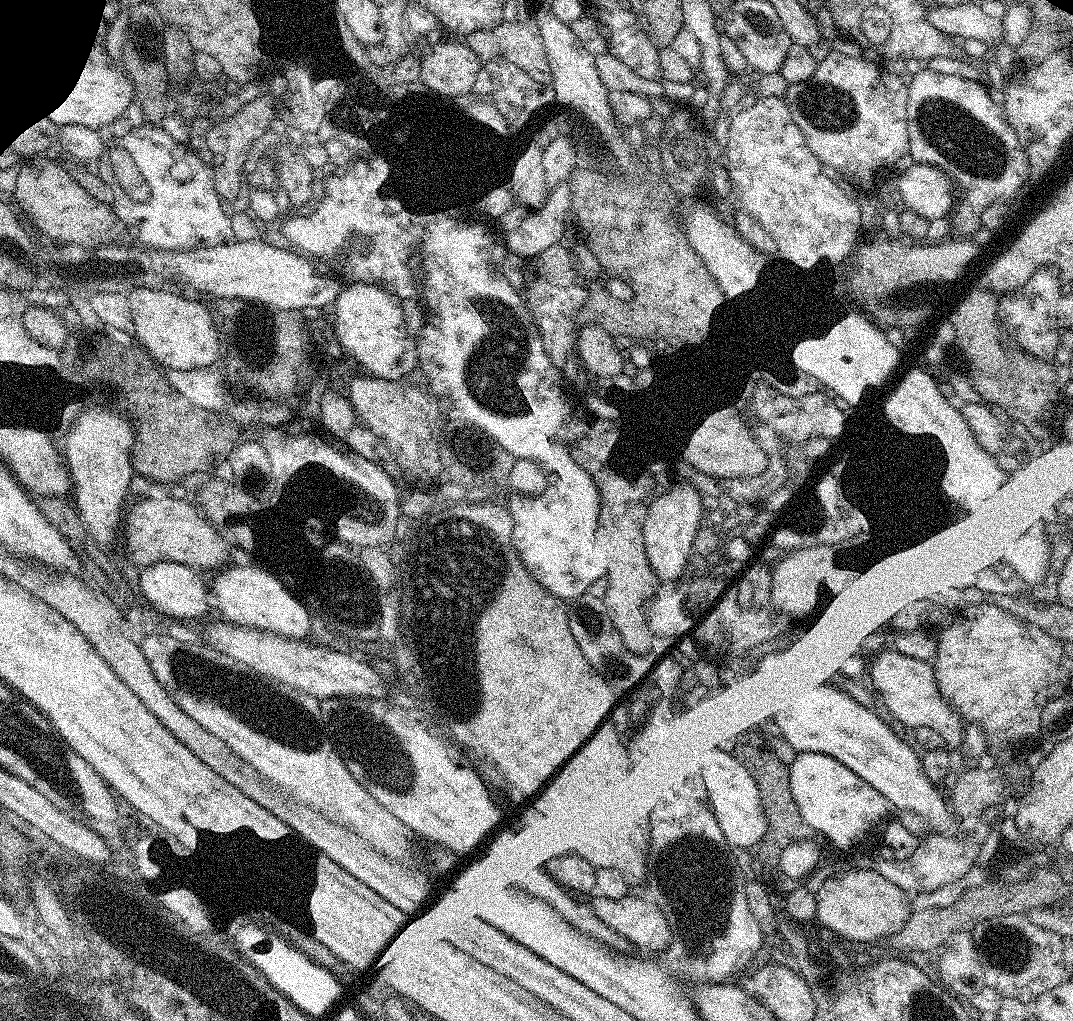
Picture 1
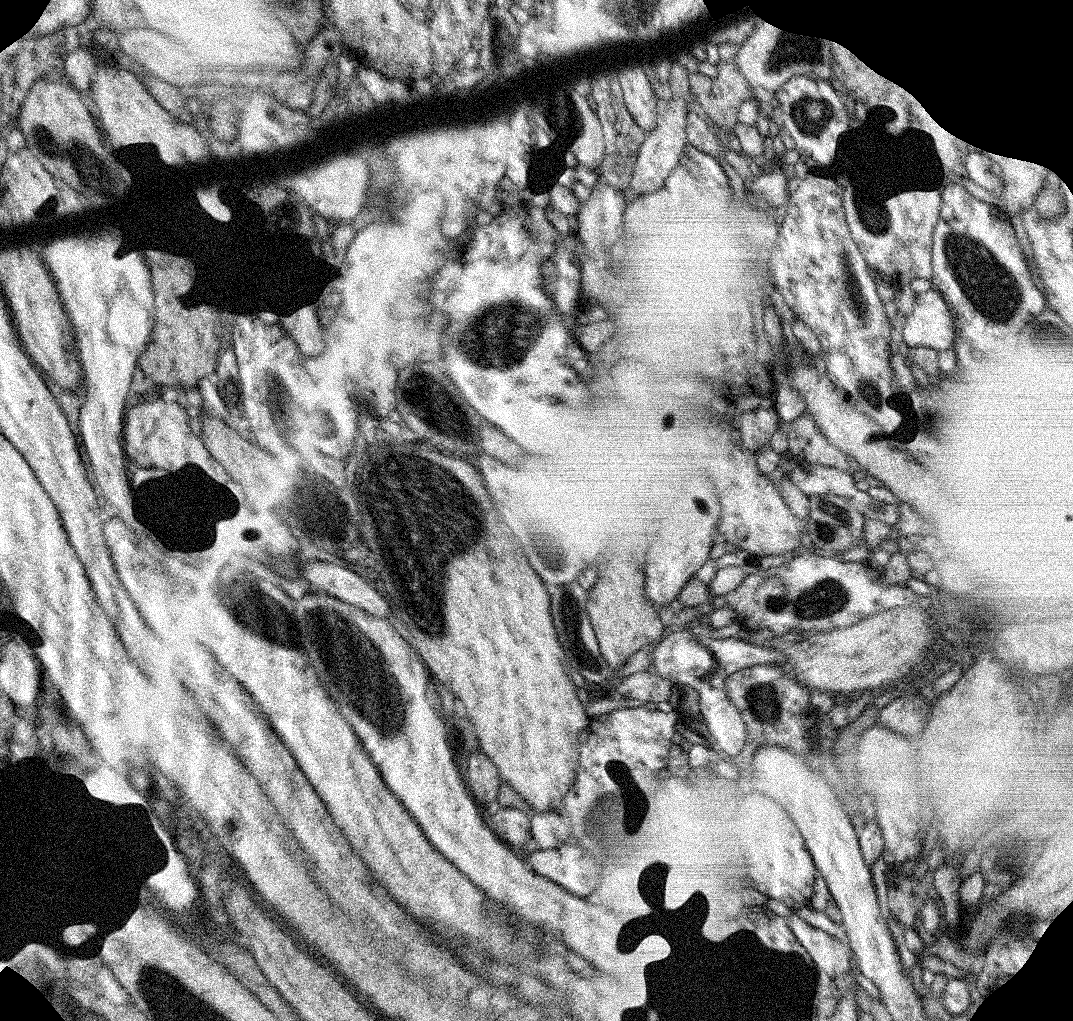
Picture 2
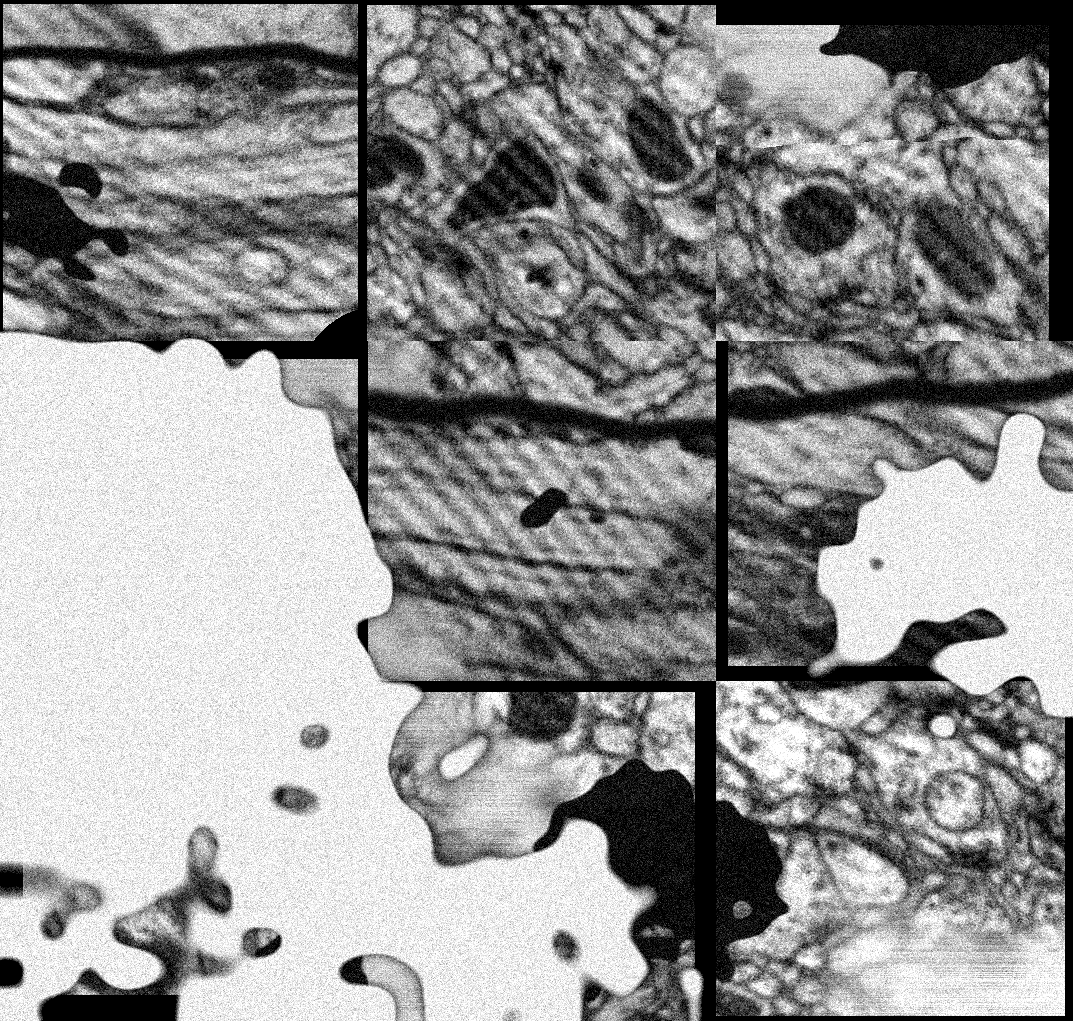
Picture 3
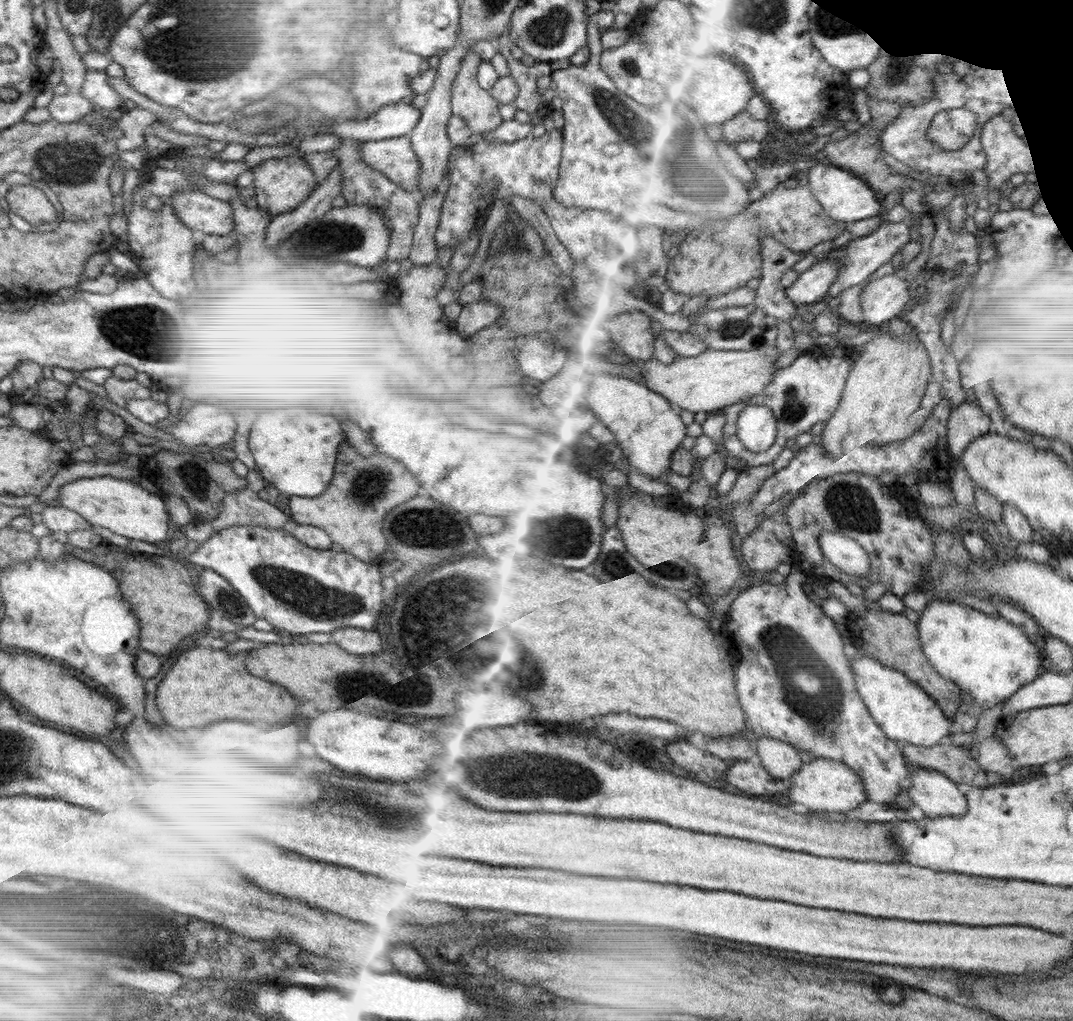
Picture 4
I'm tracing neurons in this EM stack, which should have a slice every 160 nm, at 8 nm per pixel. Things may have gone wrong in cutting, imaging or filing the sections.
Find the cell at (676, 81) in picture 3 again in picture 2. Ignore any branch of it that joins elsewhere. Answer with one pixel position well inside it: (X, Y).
(931, 323)

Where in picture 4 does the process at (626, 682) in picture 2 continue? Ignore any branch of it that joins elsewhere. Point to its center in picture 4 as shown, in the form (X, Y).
(762, 551)

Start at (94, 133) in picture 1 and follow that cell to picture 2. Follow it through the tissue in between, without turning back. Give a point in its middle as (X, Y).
(165, 58)

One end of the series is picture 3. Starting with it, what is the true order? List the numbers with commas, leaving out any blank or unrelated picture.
3, 4, 2, 1

